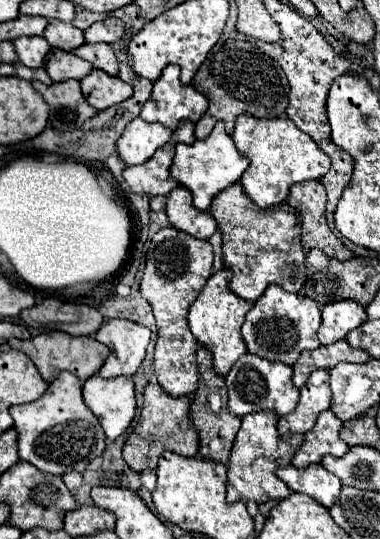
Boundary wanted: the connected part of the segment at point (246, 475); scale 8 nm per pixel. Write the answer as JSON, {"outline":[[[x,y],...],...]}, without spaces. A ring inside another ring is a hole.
{"outline":[[[272,410],[246,414],[242,418],[242,426],[236,434],[234,448],[228,460],[228,504],[234,504],[236,500],[244,502],[268,502],[268,500],[282,500],[290,496],[288,486],[278,480],[276,470],[282,466],[290,466],[292,456],[302,446],[304,436],[302,434],[278,434],[276,430],[278,416]]]}

